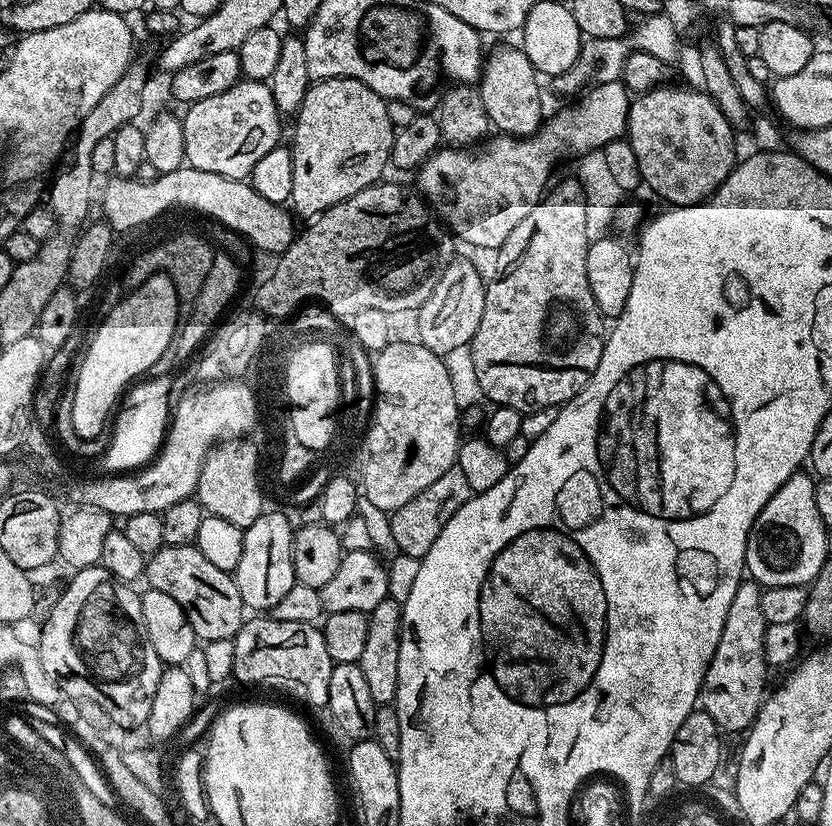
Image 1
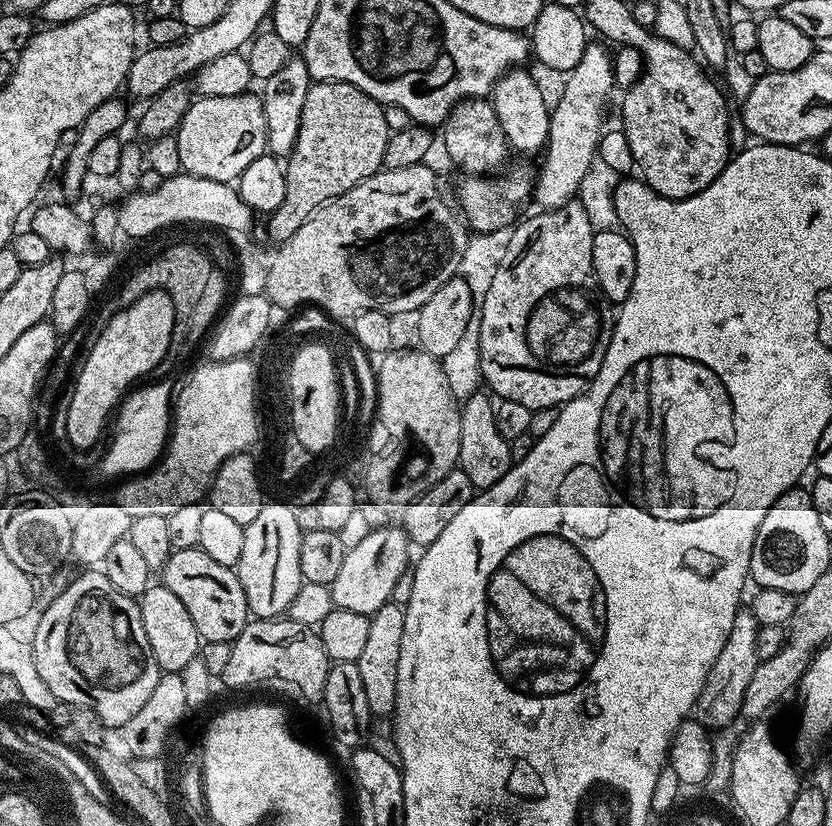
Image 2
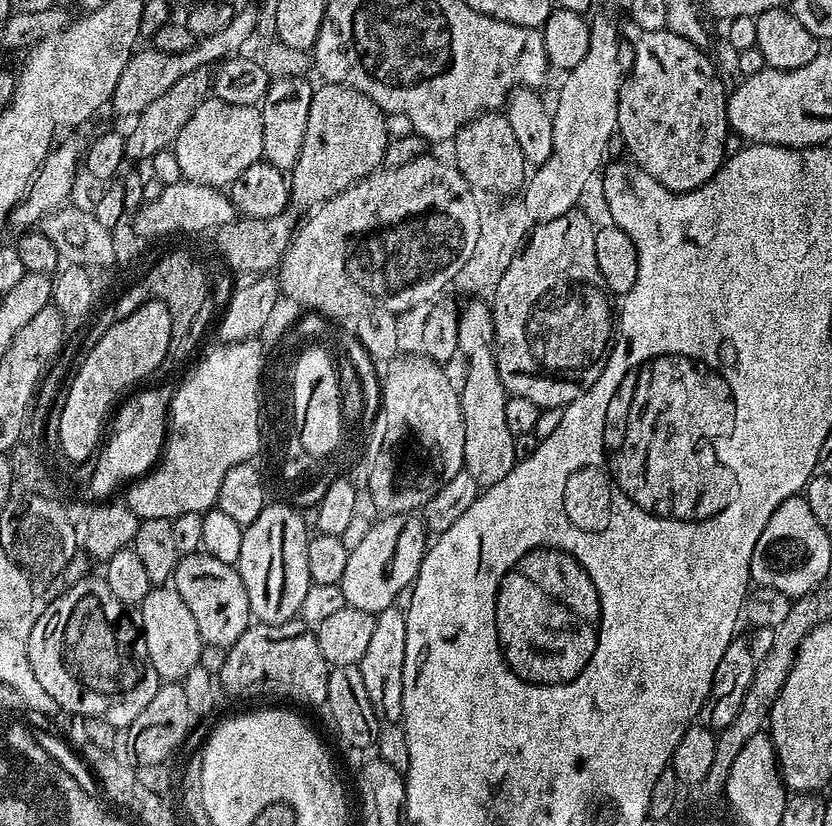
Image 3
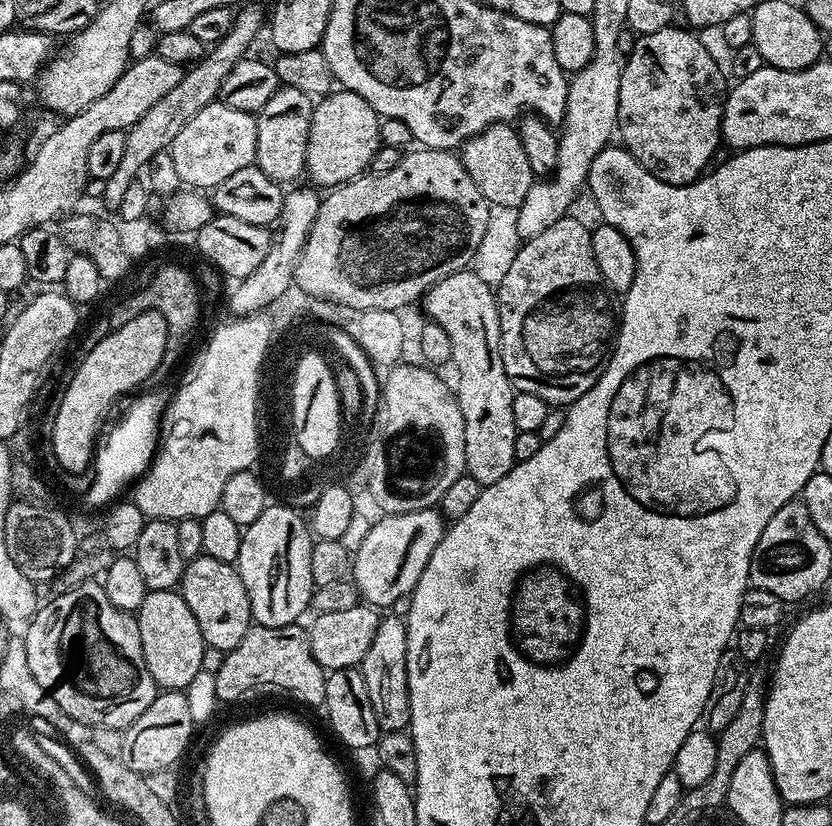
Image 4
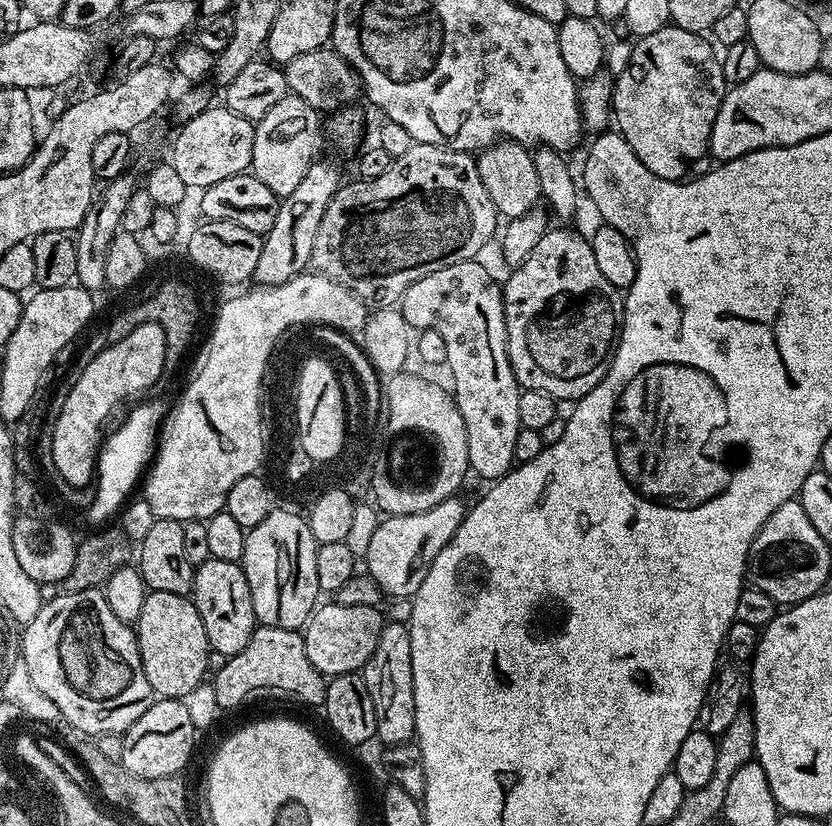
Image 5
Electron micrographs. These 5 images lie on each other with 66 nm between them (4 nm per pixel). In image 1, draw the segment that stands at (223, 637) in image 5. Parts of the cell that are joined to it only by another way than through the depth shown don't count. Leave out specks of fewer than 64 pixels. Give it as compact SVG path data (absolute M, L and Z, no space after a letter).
M162 543L155 550L144 554L139 575L147 580L152 572L156 572L156 580L160 580L160 584L168 584L168 593L172 592L170 597L178 602L178 606L182 606L197 637L209 640L227 632L235 633L239 629L242 605L236 583L229 573L218 570L218 566L210 566L195 544Z

